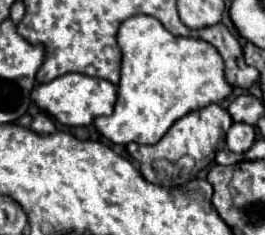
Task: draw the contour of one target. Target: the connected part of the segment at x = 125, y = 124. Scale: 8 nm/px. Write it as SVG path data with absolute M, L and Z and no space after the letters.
M132 16L118 28L116 42L122 52L118 100L110 116L94 118L96 130L114 144L156 144L184 114L230 96L232 86L224 78L224 60L218 50L196 38L172 36L152 16Z

